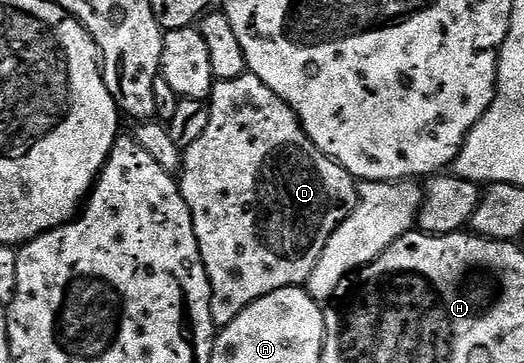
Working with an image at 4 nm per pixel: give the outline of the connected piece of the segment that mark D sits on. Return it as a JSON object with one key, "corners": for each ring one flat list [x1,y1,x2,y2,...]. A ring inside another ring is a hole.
{"corners":[[248,73,233,81,216,82,211,89,209,106,211,109,209,129,205,129,204,136,183,151,183,166,178,172,177,182,179,192,185,197,185,205,189,205,201,261,205,265,207,276,211,282,213,321,216,328,222,329,228,327,246,307,253,305,253,301,257,301,277,289,306,284,307,278,311,276,321,257,321,253,325,253,325,245,329,241,329,237,333,237,333,233,351,215,352,209,357,205,359,188,356,180,352,179,351,174,340,163,334,163,328,155,321,153,321,149,317,149,317,145,313,145,313,141,309,141,305,129,299,123,298,117,295,116,295,110,285,101,281,101,281,97,277,97,277,93,273,93,273,89,269,89,255,75]]}

